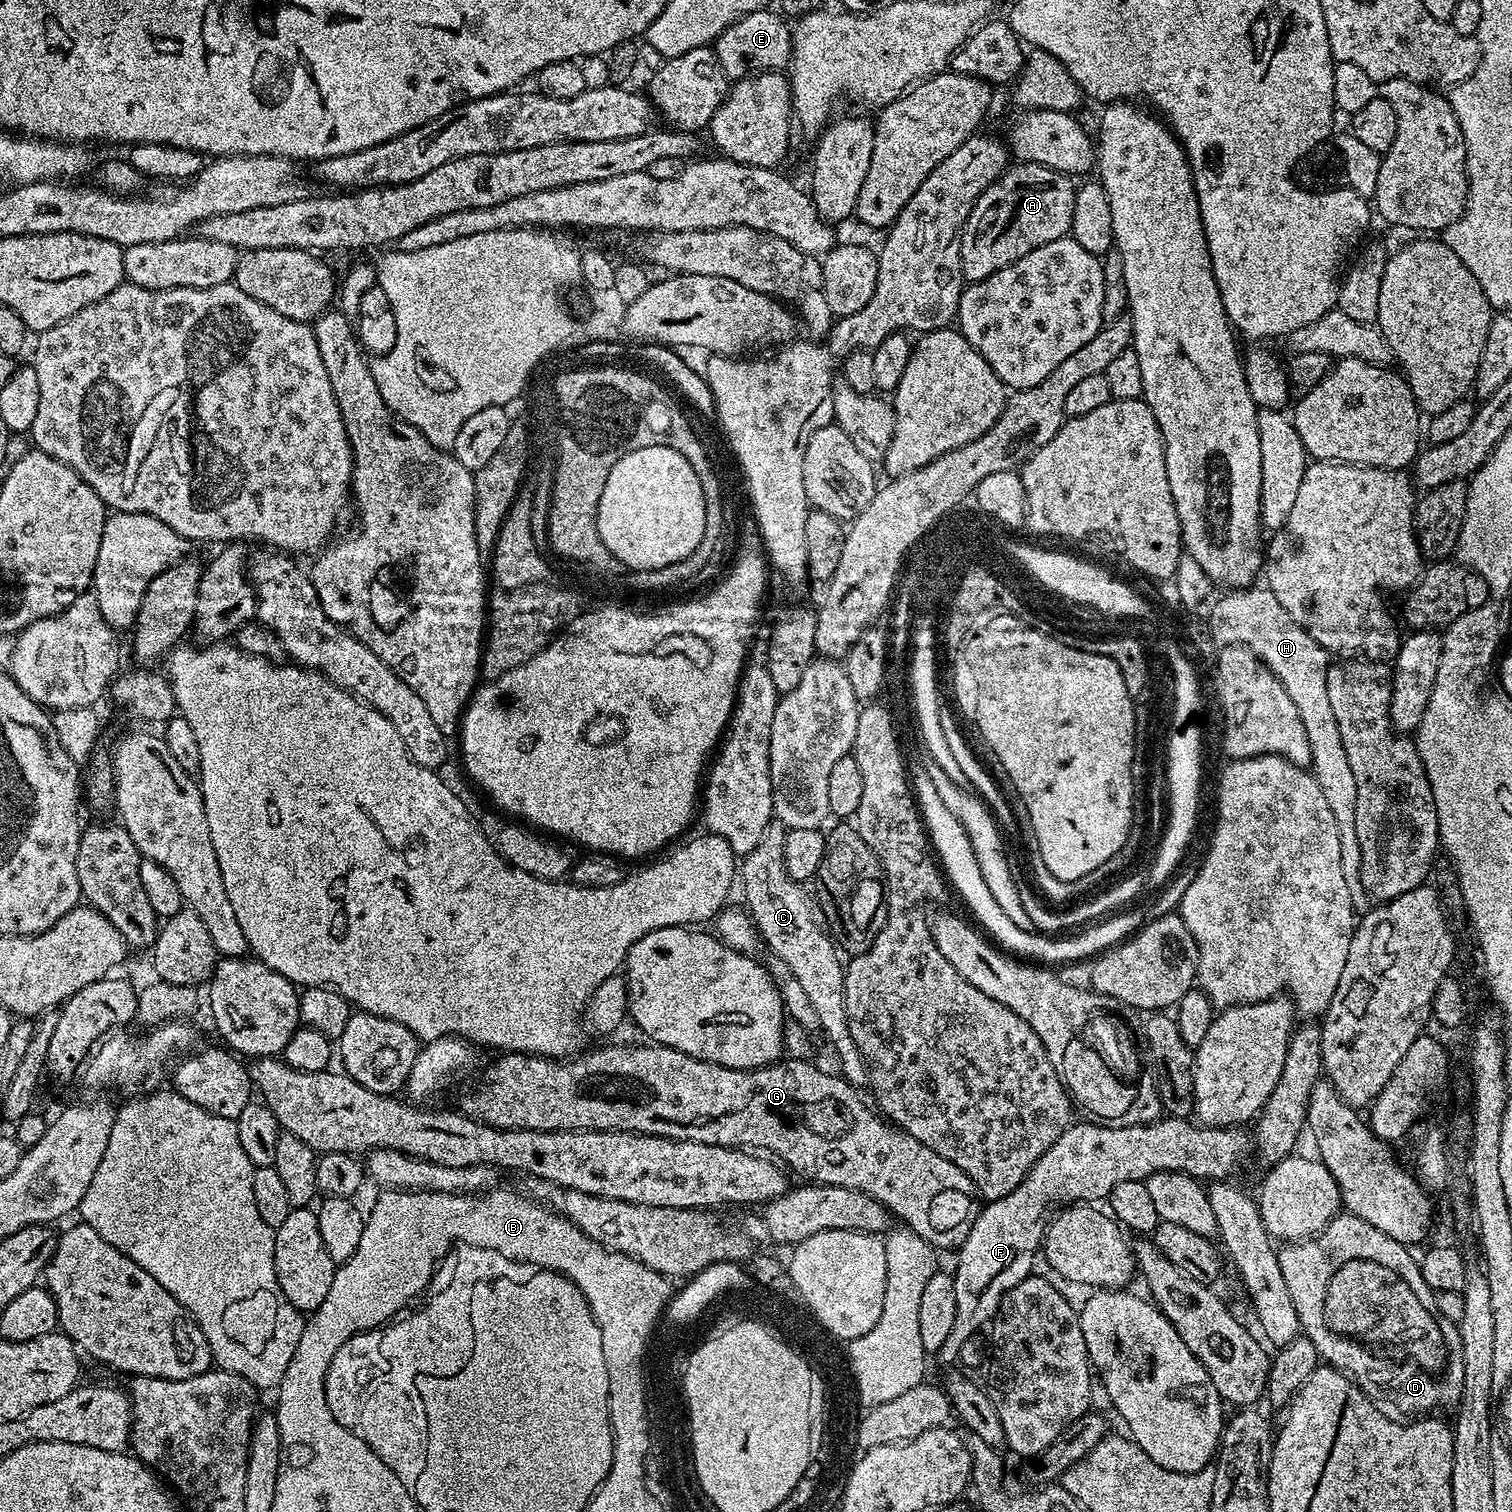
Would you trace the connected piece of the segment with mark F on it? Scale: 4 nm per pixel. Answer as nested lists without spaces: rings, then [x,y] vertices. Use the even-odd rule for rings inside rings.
[[[1175,1114],[1165,1115],[1165,1120],[1156,1120],[1153,1124],[1132,1124],[1129,1128],[1103,1128],[1103,1123],[1090,1122],[1094,1124],[1077,1124],[1073,1123],[1058,1139],[1053,1142],[1048,1150],[1040,1158],[1038,1158],[1036,1164],[1031,1170],[1029,1170],[1027,1176],[1024,1177],[1024,1181],[1010,1194],[1004,1195],[1000,1199],[989,1201],[984,1207],[986,1207],[978,1216],[973,1217],[971,1224],[969,1225],[969,1232],[965,1238],[961,1241],[958,1248],[958,1264],[956,1266],[956,1272],[953,1273],[953,1280],[955,1282],[955,1301],[957,1303],[957,1309],[955,1310],[954,1318],[954,1330],[950,1330],[949,1337],[943,1342],[942,1346],[936,1353],[936,1358],[944,1364],[953,1364],[959,1359],[961,1354],[961,1348],[969,1341],[974,1335],[977,1335],[982,1326],[987,1327],[994,1319],[996,1312],[999,1308],[1002,1298],[1010,1290],[1014,1290],[1014,1286],[1018,1286],[1018,1282],[1022,1282],[1026,1277],[1033,1275],[1034,1268],[1032,1263],[1035,1262],[1036,1256],[1038,1260],[1038,1253],[1041,1251],[1044,1243],[1045,1235],[1048,1231],[1050,1221],[1053,1219],[1054,1214],[1059,1213],[1061,1210],[1067,1209],[1069,1206],[1079,1205],[1081,1202],[1096,1202],[1092,1200],[1103,1201],[1114,1190],[1114,1186],[1118,1186],[1120,1182],[1130,1182],[1131,1180],[1143,1180],[1147,1181],[1149,1176],[1155,1175],[1156,1172],[1184,1172],[1187,1176],[1194,1176],[1201,1182],[1215,1182],[1215,1181],[1227,1181],[1231,1172],[1239,1166],[1244,1160],[1244,1155],[1250,1152],[1250,1140],[1243,1136],[1239,1127],[1233,1126],[1230,1128],[1210,1128],[1207,1126],[1201,1126],[1199,1123],[1191,1122],[1187,1119],[1181,1118]]]

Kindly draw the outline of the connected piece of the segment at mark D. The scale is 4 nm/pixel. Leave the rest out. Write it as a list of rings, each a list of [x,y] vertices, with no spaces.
[[[1312,1238],[1305,1239],[1303,1243],[1288,1242],[1279,1249],[1279,1260],[1281,1264],[1282,1277],[1286,1280],[1286,1286],[1289,1287],[1290,1298],[1297,1310],[1297,1316],[1300,1319],[1300,1327],[1303,1335],[1308,1337],[1310,1342],[1318,1350],[1321,1361],[1325,1365],[1331,1366],[1349,1377],[1352,1383],[1357,1384],[1368,1396],[1377,1401],[1385,1400],[1392,1408],[1397,1408],[1400,1412],[1412,1412],[1408,1414],[1432,1414],[1435,1408],[1451,1408],[1456,1410],[1460,1407],[1460,1400],[1463,1398],[1464,1388],[1464,1364],[1463,1364],[1463,1346],[1459,1331],[1445,1326],[1434,1315],[1433,1309],[1428,1308],[1420,1301],[1419,1291],[1416,1288],[1406,1286],[1394,1270],[1382,1266],[1373,1260],[1350,1260],[1345,1259],[1346,1272],[1360,1270],[1364,1274],[1364,1286],[1362,1288],[1362,1300],[1350,1300],[1350,1304],[1362,1304],[1366,1306],[1366,1300],[1382,1298],[1382,1304],[1386,1304],[1386,1314],[1384,1310],[1378,1310],[1380,1314],[1374,1314],[1378,1320],[1388,1318],[1390,1312],[1406,1312],[1406,1316],[1416,1316],[1416,1330],[1422,1334],[1418,1342],[1422,1342],[1416,1348],[1404,1348],[1408,1364],[1412,1366],[1392,1366],[1390,1360],[1386,1360],[1380,1354],[1380,1366],[1376,1360],[1376,1354],[1370,1354],[1368,1350],[1360,1348],[1346,1348],[1340,1340],[1328,1336],[1324,1324],[1322,1324],[1322,1314],[1326,1314],[1326,1282],[1330,1275],[1329,1265],[1316,1264],[1313,1268],[1308,1268],[1311,1262],[1311,1252],[1315,1250],[1317,1241]]]

